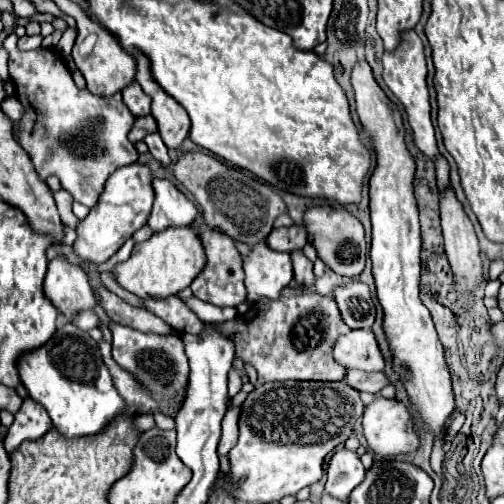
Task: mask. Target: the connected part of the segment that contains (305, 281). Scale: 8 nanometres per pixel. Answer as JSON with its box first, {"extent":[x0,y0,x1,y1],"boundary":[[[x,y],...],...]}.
{"extent":[292,251,316,289],"boundary":[[[296,251],[296,253],[292,253],[292,263],[294,263],[294,279],[296,279],[298,287],[312,289],[314,281],[316,281],[316,277],[312,273],[312,261],[308,261],[302,251]]]}

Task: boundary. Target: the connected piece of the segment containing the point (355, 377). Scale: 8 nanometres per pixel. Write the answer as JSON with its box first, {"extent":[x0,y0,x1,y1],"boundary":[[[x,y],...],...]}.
{"extent":[344,371,388,393],"boundary":[[[346,371],[344,381],[356,389],[356,391],[368,391],[368,393],[380,393],[384,385],[388,385],[388,379],[384,373],[366,373],[366,371]]]}

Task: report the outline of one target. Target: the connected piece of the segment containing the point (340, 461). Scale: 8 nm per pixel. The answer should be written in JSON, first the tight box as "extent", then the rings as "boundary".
{"extent":[326,447,364,501],"boundary":[[[338,447],[328,461],[326,467],[326,493],[344,501],[348,499],[350,491],[362,483],[364,479],[364,465],[356,451],[346,447]]]}

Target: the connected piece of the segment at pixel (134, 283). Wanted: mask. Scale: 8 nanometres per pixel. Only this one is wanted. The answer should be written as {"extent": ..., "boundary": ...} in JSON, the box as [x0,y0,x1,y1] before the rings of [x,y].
{"extent":[114,227,206,297],"boundary":[[[168,227],[154,233],[148,241],[136,243],[128,261],[114,267],[116,281],[138,297],[170,297],[190,287],[196,275],[204,269],[206,255],[202,241],[192,227]]]}

